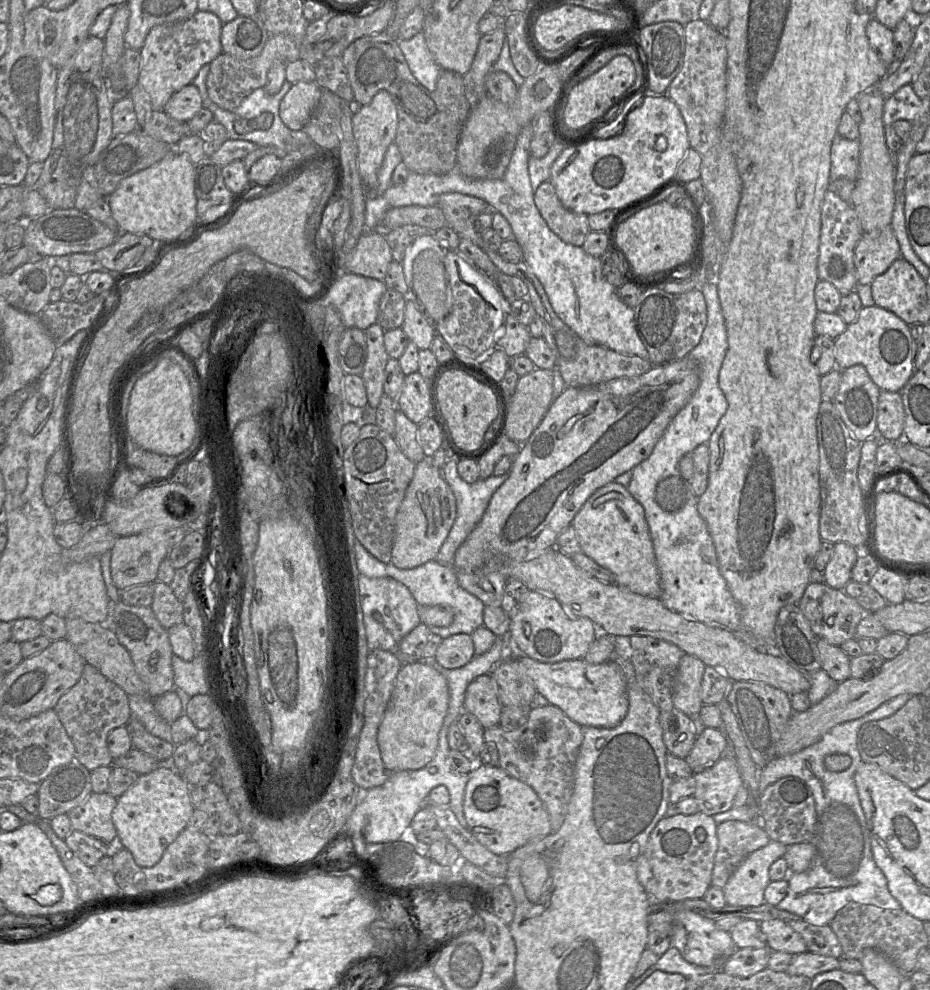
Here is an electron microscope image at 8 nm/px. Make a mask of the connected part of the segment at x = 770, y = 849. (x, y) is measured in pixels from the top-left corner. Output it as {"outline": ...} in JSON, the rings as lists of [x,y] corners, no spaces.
{"outline":[[[770,840],[769,843],[748,855],[735,869],[726,885],[723,887],[723,893],[726,903],[730,906],[757,907],[764,901],[764,891],[770,883],[769,868],[771,864],[782,858],[786,852],[787,846]]]}

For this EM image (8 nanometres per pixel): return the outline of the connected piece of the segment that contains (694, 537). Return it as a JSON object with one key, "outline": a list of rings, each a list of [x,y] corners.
{"outline":[[[706,283],[701,291],[707,305],[707,324],[700,342],[687,355],[687,358],[694,360],[698,365],[698,387],[685,406],[671,420],[650,456],[632,470],[617,476],[614,481],[626,487],[644,508],[660,574],[662,590],[660,600],[663,604],[672,611],[691,617],[704,624],[721,626],[731,632],[737,632],[743,628],[739,606],[720,573],[712,537],[706,522],[697,510],[698,498],[693,493],[689,481],[681,475],[678,468],[678,463],[683,456],[690,454],[697,446],[709,441],[728,407],[726,397],[718,383],[719,372],[728,347],[727,330],[718,295],[718,287],[716,283]]]}

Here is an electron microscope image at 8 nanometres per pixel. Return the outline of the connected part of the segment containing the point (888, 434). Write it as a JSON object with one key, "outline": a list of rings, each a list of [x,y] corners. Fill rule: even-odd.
{"outline":[[[880,390],[877,434],[881,439],[897,442],[903,437],[905,411],[900,392]]]}

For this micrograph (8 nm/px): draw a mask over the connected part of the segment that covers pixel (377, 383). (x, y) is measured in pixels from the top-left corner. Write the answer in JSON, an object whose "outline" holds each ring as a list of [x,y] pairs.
{"outline":[[[375,323],[364,330],[367,345],[366,362],[361,373],[368,406],[376,408],[383,392],[384,370],[389,356],[384,346],[384,329]]]}

